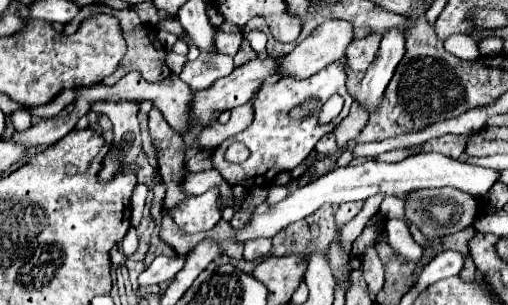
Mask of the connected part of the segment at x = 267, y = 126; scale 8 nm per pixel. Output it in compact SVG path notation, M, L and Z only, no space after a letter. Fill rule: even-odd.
M332 63L332 65L324 67L322 71L318 71L316 75L312 75L312 77L308 77L304 81L298 81L298 79L292 79L292 77L282 77L282 79L278 79L274 83L268 81L268 83L262 85L262 89L258 93L258 99L254 103L256 115L254 115L252 125L246 131L226 139L220 147L214 149L212 167L216 171L220 171L222 179L232 187L242 185L248 191L252 191L256 187L266 187L268 183L274 181L274 175L278 175L282 171L292 171L296 165L300 165L312 153L318 139L322 135L326 135L326 133L332 133L338 127L338 123L348 115L350 105L352 105L352 97L346 91L346 67L344 67L344 63ZM334 93L344 97L344 111L332 123L328 123L328 125L318 123L318 107L314 109L312 115L308 115L304 119L292 119L290 117L290 111L294 107L300 107L306 99L316 99L316 101L324 103ZM234 141L244 143L250 149L250 157L242 165L228 163L224 159L224 151Z

